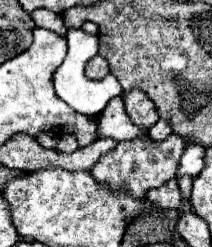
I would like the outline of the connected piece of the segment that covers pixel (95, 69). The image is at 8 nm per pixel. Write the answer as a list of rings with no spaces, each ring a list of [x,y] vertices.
[[[94,56],[94,58],[90,58],[85,67],[85,74],[90,80],[102,80],[106,74],[110,74],[108,60],[104,60],[102,56]]]

